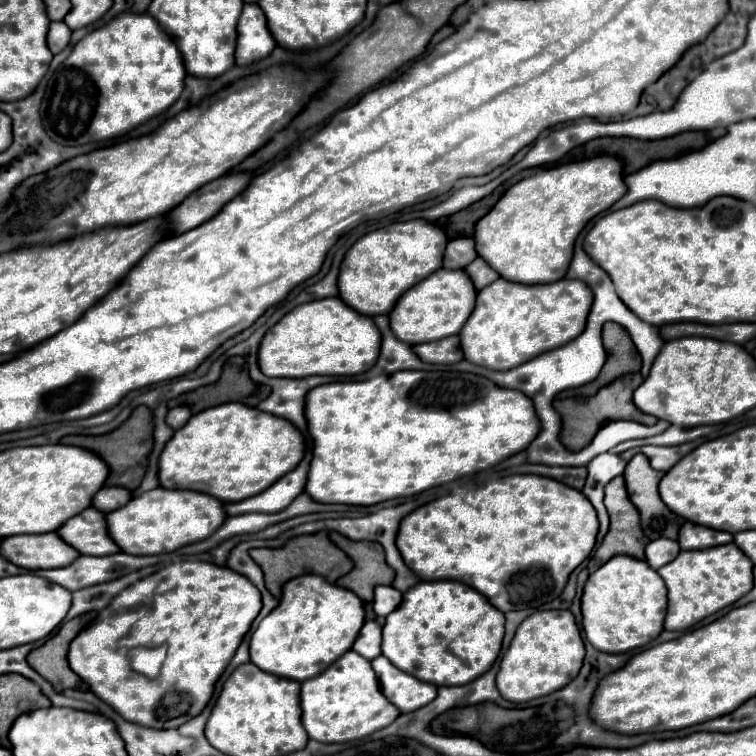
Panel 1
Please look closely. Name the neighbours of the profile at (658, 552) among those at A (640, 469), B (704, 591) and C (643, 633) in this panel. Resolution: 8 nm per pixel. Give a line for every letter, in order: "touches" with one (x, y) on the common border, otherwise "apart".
A: touches (663, 537)
B: touches (670, 562)
C: touches (649, 565)

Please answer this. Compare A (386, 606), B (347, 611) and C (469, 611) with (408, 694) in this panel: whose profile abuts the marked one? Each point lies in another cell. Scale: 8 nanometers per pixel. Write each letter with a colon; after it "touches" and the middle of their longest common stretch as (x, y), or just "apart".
A: apart
B: apart
C: touches (407, 672)

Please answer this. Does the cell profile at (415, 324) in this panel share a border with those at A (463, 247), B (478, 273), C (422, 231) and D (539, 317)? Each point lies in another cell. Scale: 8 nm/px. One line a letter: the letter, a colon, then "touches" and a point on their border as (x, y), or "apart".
A: touches (452, 268)
B: touches (470, 278)
C: touches (414, 285)
D: touches (471, 313)

